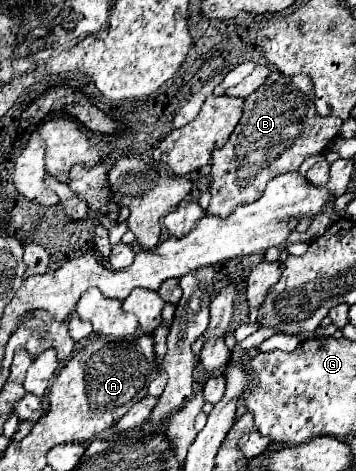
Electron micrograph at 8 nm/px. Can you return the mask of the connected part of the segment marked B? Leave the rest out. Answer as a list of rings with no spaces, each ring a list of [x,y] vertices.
[[[269,74],[265,84],[245,98],[243,116],[229,142],[211,156],[211,204],[207,214],[229,216],[237,206],[257,200],[267,182],[285,172],[297,172],[311,154],[321,154],[339,136],[339,118],[319,116],[313,104],[313,82],[305,74]]]

